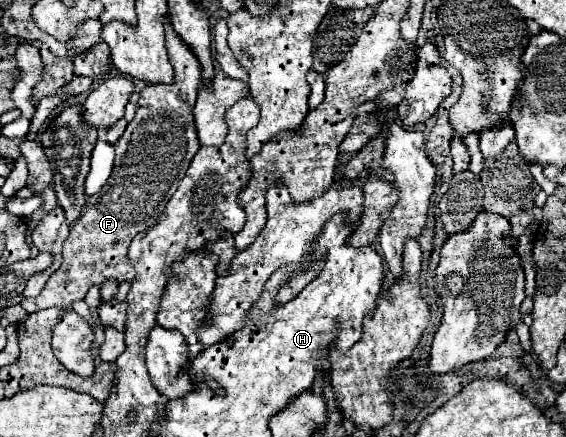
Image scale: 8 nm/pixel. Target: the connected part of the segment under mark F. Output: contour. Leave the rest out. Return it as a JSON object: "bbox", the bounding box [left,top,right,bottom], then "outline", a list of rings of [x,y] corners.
{"bbox":[21,17,201,377],"outline":[[[165,17],[165,41],[167,41],[167,51],[169,51],[169,61],[173,63],[173,71],[175,71],[173,83],[171,85],[149,83],[147,87],[143,87],[143,91],[139,93],[141,97],[137,101],[135,119],[127,125],[125,133],[115,143],[113,173],[111,173],[107,185],[103,185],[103,189],[93,195],[85,213],[71,225],[71,233],[63,243],[61,267],[49,277],[47,285],[43,287],[43,291],[37,297],[25,297],[21,301],[21,307],[27,313],[35,313],[35,311],[49,309],[49,307],[59,307],[65,311],[65,315],[61,315],[57,325],[53,327],[53,353],[69,371],[79,373],[81,377],[89,377],[93,373],[93,357],[91,357],[93,331],[83,317],[69,311],[71,303],[77,299],[83,299],[91,285],[101,285],[107,279],[115,279],[117,283],[133,279],[135,271],[127,259],[127,249],[129,249],[131,239],[137,233],[141,233],[143,229],[149,229],[151,225],[155,225],[159,221],[167,201],[171,199],[171,193],[175,193],[175,189],[179,187],[179,181],[183,179],[183,173],[187,171],[187,165],[191,163],[191,157],[199,151],[199,141],[195,137],[195,123],[191,117],[191,109],[195,105],[195,97],[197,97],[197,91],[201,85],[201,63],[197,61],[191,47],[185,45],[183,39],[177,35],[169,17]]]}

